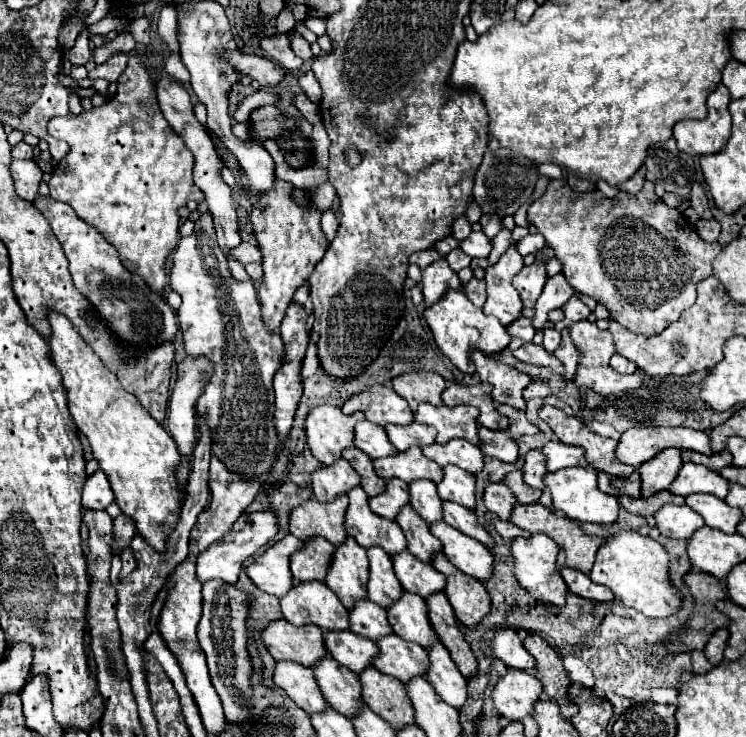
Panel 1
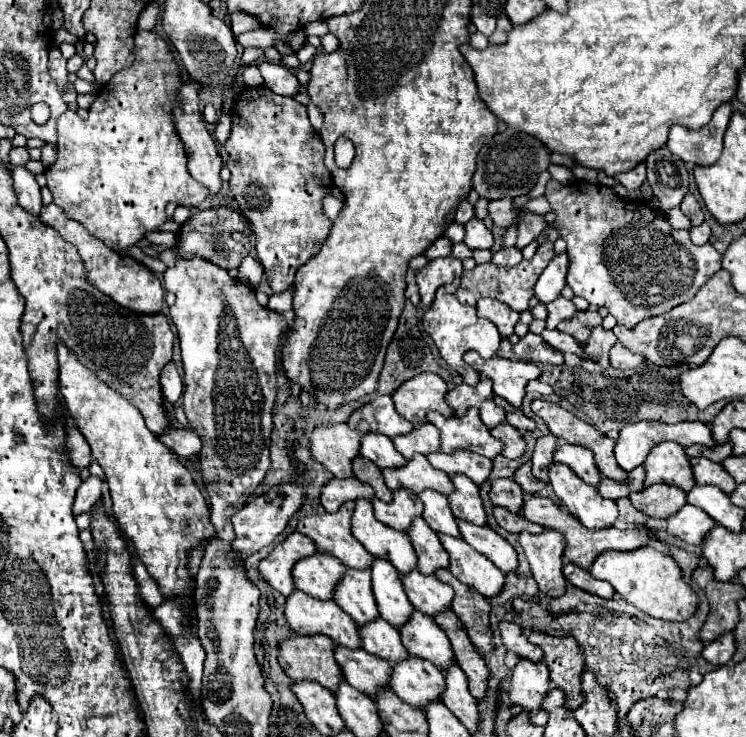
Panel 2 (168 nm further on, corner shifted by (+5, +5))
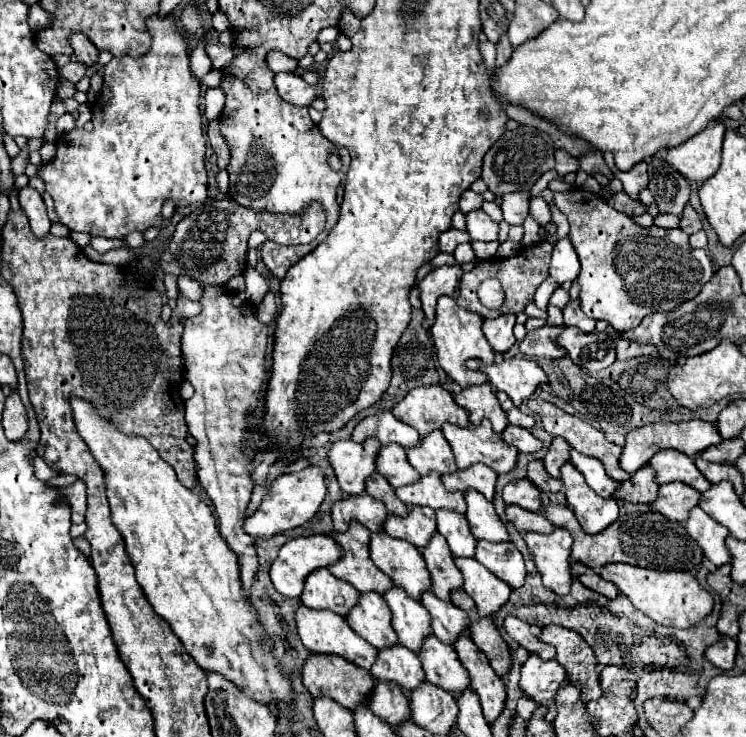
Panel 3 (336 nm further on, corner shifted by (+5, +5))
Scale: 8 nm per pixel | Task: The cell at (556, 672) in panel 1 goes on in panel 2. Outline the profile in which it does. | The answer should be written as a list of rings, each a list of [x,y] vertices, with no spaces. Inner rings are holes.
[[[533,631],[529,635],[529,641],[545,651],[545,663],[551,671],[551,685],[567,693],[567,707],[581,707],[585,703],[585,695],[581,689],[585,655],[579,643],[573,637],[551,637],[539,631]]]

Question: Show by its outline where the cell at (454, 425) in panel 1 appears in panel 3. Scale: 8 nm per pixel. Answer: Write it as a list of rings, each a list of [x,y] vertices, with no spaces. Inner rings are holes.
[[[483,419],[481,425],[471,427],[445,423],[441,431],[453,449],[459,469],[473,463],[485,463],[497,473],[507,473],[517,461],[517,449],[509,447],[497,433],[493,433],[489,419]]]

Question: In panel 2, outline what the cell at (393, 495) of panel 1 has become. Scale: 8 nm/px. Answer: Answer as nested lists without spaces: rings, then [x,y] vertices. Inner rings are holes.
[[[397,489],[393,491],[393,501],[391,503],[383,503],[379,499],[373,499],[373,509],[375,509],[375,517],[397,531],[407,531],[413,523],[415,517],[421,517],[423,511],[423,503],[421,499],[407,489]]]

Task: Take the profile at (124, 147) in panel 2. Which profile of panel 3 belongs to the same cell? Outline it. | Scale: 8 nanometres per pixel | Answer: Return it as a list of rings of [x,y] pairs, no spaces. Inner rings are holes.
[[[149,17],[145,19],[147,31],[153,39],[151,49],[139,57],[139,59],[111,59],[105,69],[103,69],[103,91],[97,95],[93,107],[91,107],[93,131],[85,131],[85,129],[71,129],[69,133],[61,133],[61,137],[57,139],[57,155],[53,161],[45,163],[41,167],[41,171],[37,173],[45,185],[47,191],[51,193],[53,201],[55,201],[55,213],[61,219],[63,225],[67,225],[71,231],[85,231],[93,237],[105,237],[105,239],[123,239],[125,235],[129,235],[131,231],[147,231],[149,227],[159,227],[163,223],[161,217],[161,207],[165,201],[173,201],[177,207],[189,207],[193,203],[203,203],[207,199],[207,171],[205,171],[205,137],[203,137],[203,129],[201,129],[201,113],[199,113],[199,93],[201,93],[201,85],[197,79],[193,79],[191,71],[189,71],[189,57],[187,57],[187,43],[185,39],[179,35],[175,19],[173,17]]]

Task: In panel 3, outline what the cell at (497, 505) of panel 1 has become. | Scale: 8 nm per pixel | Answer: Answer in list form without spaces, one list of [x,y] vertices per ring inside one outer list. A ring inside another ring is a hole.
[[[519,479],[503,489],[503,501],[505,505],[519,505],[527,511],[539,511],[541,509],[541,499],[537,487],[529,483],[529,479]]]

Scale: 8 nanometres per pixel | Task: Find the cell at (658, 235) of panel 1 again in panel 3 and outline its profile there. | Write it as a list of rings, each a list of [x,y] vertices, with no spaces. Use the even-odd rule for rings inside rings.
[[[573,187],[565,193],[555,193],[555,205],[569,219],[569,241],[581,261],[581,273],[577,277],[577,283],[581,287],[581,309],[593,319],[609,321],[615,331],[637,327],[645,315],[657,311],[673,311],[681,303],[697,297],[703,285],[715,273],[709,253],[705,249],[693,249],[689,245],[689,235],[683,229],[663,229],[657,225],[645,229],[625,213],[615,211],[601,195],[579,187]]]

